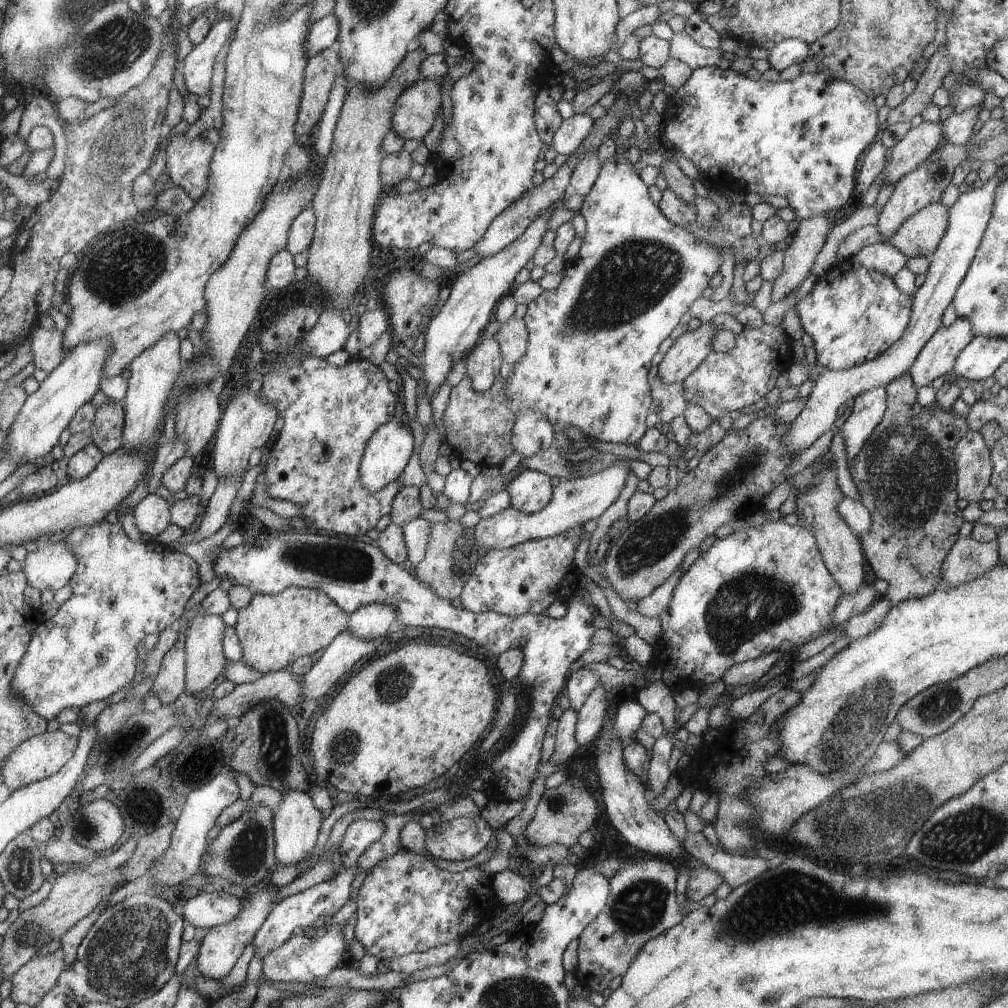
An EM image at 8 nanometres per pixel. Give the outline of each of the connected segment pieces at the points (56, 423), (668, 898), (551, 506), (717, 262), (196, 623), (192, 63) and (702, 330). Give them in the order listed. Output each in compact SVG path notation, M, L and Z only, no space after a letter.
M106 336L94 342L81 344L77 349L68 352L68 356L39 384L38 390L26 397L8 434L6 458L12 458L19 465L24 465L48 455L48 452L58 444L60 432L68 428L68 422L73 420L78 409L90 403L94 394L101 389L105 362L112 349L113 342Z
M658 858L628 859L610 876L609 901L605 909L578 937L578 966L574 974L580 986L604 994L610 980L622 976L630 968L646 942L680 924L685 914L698 906L688 902L687 909L683 909L678 904L676 878L677 864Z
M618 459L614 466L597 472L589 477L576 478L576 480L561 480L559 485L554 487L550 502L546 508L532 514L526 514L516 510L514 507L507 508L506 510L497 512L494 516L481 519L475 526L476 537L478 546L484 546L486 550L492 550L492 548L507 549L513 546L518 546L527 540L538 540L546 537L553 537L566 533L568 530L575 529L576 527L582 527L584 522L588 520L597 519L603 512L606 512L607 508L610 508L616 502L616 498L620 496L622 488L624 488L624 482L628 480L628 474L631 470L628 468L628 463L632 461Z
M618 139L618 147L616 154L612 158L608 158L606 163L600 169L598 178L590 191L584 197L579 214L586 221L586 234L584 234L578 255L571 259L562 271L562 282L558 284L558 288L554 290L542 291L542 294L527 304L527 312L523 317L525 325L529 329L529 342L526 354L522 358L520 364L507 379L502 380L506 394L509 395L512 409L517 411L534 410L545 414L546 418L553 423L558 432L570 426L580 428L586 438L596 441L618 442L618 444L634 444L645 436L648 430L646 426L646 416L652 404L652 396L650 396L650 382L648 382L648 370L650 370L650 362L654 358L654 354L658 352L658 346L662 344L662 340L666 340L670 336L670 332L678 326L678 320L684 312L689 312L690 306L699 298L706 288L710 285L712 276L720 270L723 263L721 251L714 246L710 246L708 242L704 242L702 238L698 238L693 231L689 231L687 227L678 226L670 222L660 209L657 203L650 198L648 187L642 182L641 175L634 170L634 166L624 158L625 151L634 144L632 141Z
M200 614L188 624L183 635L185 639L186 668L185 668L185 693L194 695L206 690L225 670L227 658L222 638L227 626L221 616Z
M222 16L217 19L202 43L196 45L182 60L180 71L188 91L196 92L197 96L211 94L210 82L212 82L216 56L220 54L222 46L228 42L232 28L234 24L230 17Z
M701 322L697 330L683 333L657 365L658 378L662 378L664 384L682 383L713 351L717 331L712 322Z

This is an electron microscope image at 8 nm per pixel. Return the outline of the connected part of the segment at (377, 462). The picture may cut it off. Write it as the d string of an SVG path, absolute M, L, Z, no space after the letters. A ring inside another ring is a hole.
M403 415L392 417L390 422L381 426L376 434L372 434L372 438L366 445L366 462L362 462L362 486L376 494L380 490L384 490L386 486L392 485L406 468L410 456L414 454L415 440L416 436L412 436ZM401 420L404 420L402 424L400 424Z

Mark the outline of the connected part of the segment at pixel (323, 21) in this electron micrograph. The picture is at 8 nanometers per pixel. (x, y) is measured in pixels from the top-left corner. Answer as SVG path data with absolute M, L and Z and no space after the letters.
M334 13L323 16L320 20L309 25L308 40L305 42L308 57L316 56L330 48L337 41L340 32L340 22Z

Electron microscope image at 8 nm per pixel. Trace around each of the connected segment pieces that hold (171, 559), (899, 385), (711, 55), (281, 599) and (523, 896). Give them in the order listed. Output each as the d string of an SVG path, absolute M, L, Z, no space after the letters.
M107 521L98 522L96 526L84 526L70 532L66 537L59 538L64 541L70 550L77 555L77 572L74 573L72 580L69 582L72 588L70 598L60 605L60 608L52 618L46 619L37 627L33 634L33 640L29 642L29 652L25 654L24 660L18 666L17 676L13 681L13 692L22 698L24 702L29 703L33 707L36 714L41 715L47 721L53 720L60 716L65 709L81 709L83 706L96 702L96 700L106 700L112 696L117 690L123 688L128 683L132 683L132 678L136 674L136 662L138 662L138 644L142 642L142 638L146 638L146 634L159 634L168 626L178 623L181 615L184 613L188 600L196 592L196 589L201 585L200 578L197 574L197 564L187 554L171 549L167 545L158 543L156 540L147 542L134 542L133 539L125 533L122 525L119 522L116 524L108 523Z
M908 372L887 384L885 389L889 395L885 416L858 458L854 458L850 472L860 492L860 500L871 514L872 526L860 537L861 545L865 547L874 574L887 582L885 596L893 606L910 598L928 597L942 587L946 558L960 537L960 527L965 522L963 510L956 505L959 497L953 450L970 428L966 418L956 416L953 409L941 410L936 404L921 406L916 400L918 388Z
M683 30L670 40L670 57L684 62L691 69L717 67L723 56L722 49L707 49L696 44Z
M290 586L280 594L265 595L253 594L246 608L240 609L234 626L236 636L240 639L242 647L242 662L254 668L256 672L265 675L286 670L298 658L312 656L318 650L325 649L340 633L348 628L348 613L330 598L329 594L319 590L308 590Z
M516 870L494 873L493 888L502 904L526 901L533 894L532 884L524 880Z

